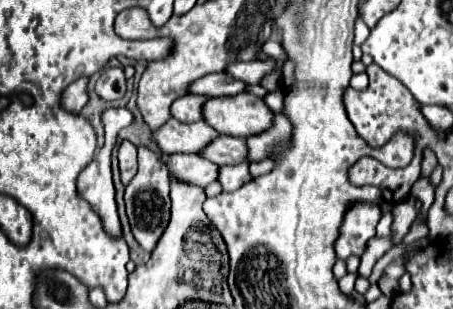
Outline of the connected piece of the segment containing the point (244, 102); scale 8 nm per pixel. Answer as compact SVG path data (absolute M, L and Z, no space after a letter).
M243 92L231 98L211 98L203 108L205 120L227 136L255 136L273 126L273 110L263 98Z

